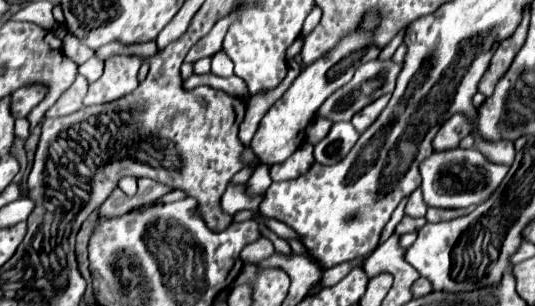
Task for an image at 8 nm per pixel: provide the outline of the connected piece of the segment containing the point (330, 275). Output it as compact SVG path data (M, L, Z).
M357 258L357 260L344 262L343 264L339 264L333 268L325 270L321 279L322 288L334 286L353 268L361 266L362 264L363 260L361 260L361 258Z

